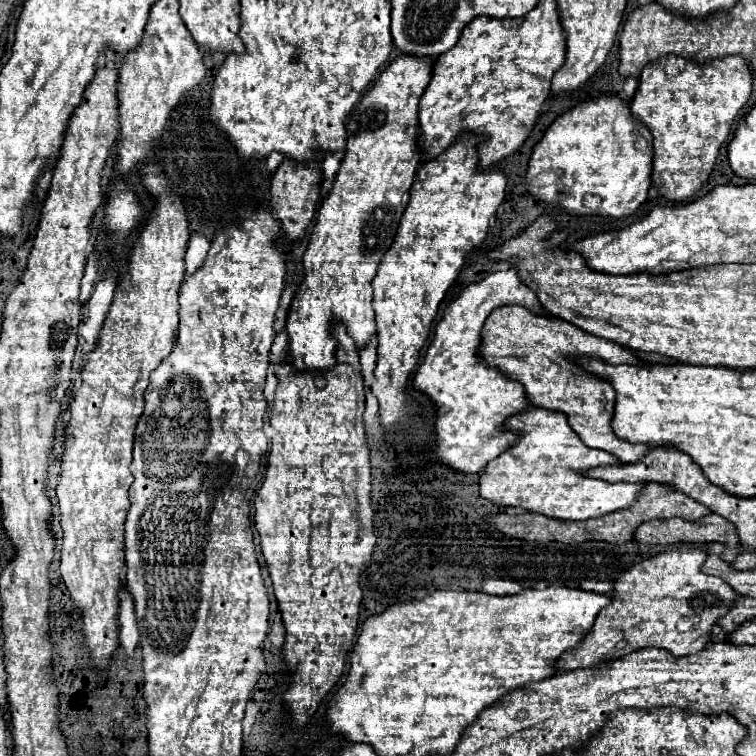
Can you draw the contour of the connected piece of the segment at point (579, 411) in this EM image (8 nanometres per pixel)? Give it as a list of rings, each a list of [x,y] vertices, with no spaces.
[[[521,305],[497,307],[485,321],[483,341],[479,345],[479,357],[485,361],[487,367],[497,367],[511,381],[519,381],[533,407],[563,413],[571,429],[587,447],[607,451],[615,455],[621,463],[633,463],[641,459],[651,447],[629,445],[627,441],[615,437],[615,433],[611,431],[611,407],[615,405],[613,389],[607,381],[583,371],[575,363],[575,357],[581,355],[597,357],[611,365],[639,363],[639,359],[629,349],[613,341],[599,339],[563,319],[535,313]]]

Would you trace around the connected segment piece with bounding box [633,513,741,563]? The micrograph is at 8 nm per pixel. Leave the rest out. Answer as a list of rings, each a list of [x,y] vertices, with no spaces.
[[[713,513],[711,515],[705,515],[701,519],[695,519],[695,521],[687,521],[687,519],[681,519],[681,517],[675,517],[675,519],[651,519],[651,521],[645,521],[641,523],[637,529],[635,529],[635,535],[633,535],[635,541],[639,543],[647,543],[647,545],[681,545],[681,543],[709,543],[709,541],[717,541],[717,543],[723,543],[727,549],[721,553],[721,559],[725,559],[727,563],[731,559],[735,559],[741,551],[741,545],[739,545],[739,539],[735,537],[735,529],[731,529],[731,525],[727,525],[727,521],[723,521],[723,517],[715,517]]]

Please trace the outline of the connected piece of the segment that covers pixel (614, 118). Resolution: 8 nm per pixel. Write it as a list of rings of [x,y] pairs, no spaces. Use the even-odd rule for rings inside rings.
[[[599,95],[587,99],[573,109],[559,115],[543,139],[535,145],[529,169],[527,169],[527,189],[529,193],[551,205],[561,205],[573,215],[599,215],[599,217],[627,217],[637,211],[637,207],[647,199],[651,187],[653,171],[653,135],[651,131],[631,115],[629,105],[625,105],[615,95]]]

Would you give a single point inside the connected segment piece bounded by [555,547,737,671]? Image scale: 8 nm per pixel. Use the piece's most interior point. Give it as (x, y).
(665, 601)

